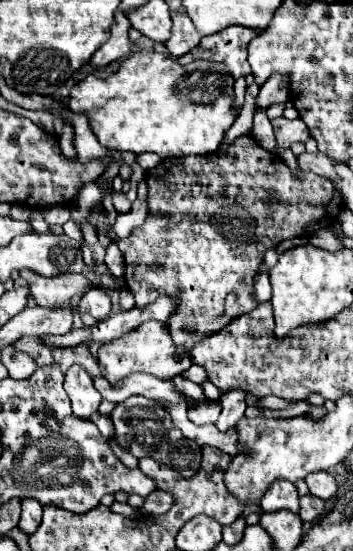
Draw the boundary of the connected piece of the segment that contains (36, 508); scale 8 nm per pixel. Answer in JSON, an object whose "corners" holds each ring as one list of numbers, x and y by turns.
{"corners":[[23,500,23,512,21,512,21,520,19,520,19,528,25,532,25,534,33,534,39,524,41,524,41,514,43,514,43,508,41,504,37,504,35,500]]}

